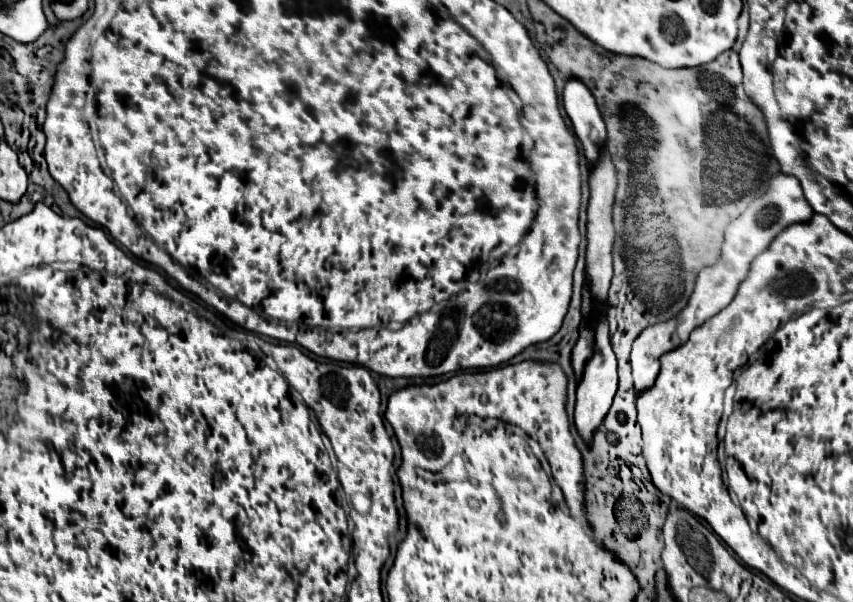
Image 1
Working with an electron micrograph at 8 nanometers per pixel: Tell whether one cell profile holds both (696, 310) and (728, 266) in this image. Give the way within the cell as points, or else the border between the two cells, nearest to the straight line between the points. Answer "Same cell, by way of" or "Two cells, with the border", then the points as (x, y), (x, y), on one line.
Same cell, by way of (694, 306)

